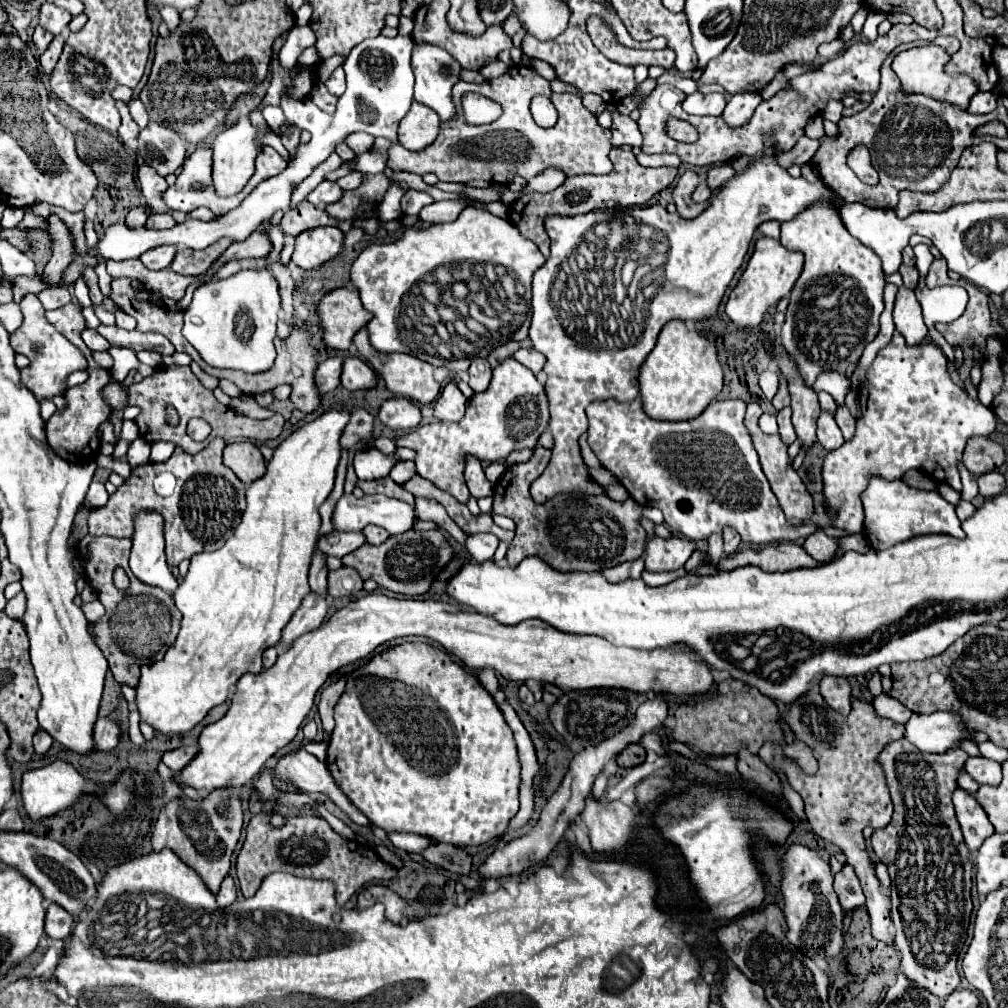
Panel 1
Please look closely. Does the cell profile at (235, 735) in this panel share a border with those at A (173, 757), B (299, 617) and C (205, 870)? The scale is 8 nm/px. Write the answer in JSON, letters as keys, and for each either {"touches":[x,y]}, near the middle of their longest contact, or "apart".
{"A":{"touches":[190,759]},"B":{"touches":[302,635]},"C":{"touches":[221,788]}}

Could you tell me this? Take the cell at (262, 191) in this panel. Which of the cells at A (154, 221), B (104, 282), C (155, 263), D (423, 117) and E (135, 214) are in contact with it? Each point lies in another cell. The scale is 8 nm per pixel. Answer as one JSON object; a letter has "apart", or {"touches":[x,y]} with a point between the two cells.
{"A":{"touches":[160,229]},"B":{"touches":[101,258]},"C":{"touches":[156,247]},"D":{"touches":[401,120]},"E":{"touches":[133,228]}}

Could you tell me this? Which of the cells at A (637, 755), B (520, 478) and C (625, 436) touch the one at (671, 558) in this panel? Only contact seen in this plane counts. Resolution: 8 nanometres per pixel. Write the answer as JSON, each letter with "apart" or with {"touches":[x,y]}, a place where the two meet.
{"A":"apart","B":{"touches":[645,546]},"C":{"touches":[684,537]}}

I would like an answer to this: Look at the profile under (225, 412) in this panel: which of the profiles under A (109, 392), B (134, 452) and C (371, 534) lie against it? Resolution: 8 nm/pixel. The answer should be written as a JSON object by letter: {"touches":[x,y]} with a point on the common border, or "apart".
{"A":{"touches":[128,397]},"B":{"touches":[145,440]},"C":"apart"}

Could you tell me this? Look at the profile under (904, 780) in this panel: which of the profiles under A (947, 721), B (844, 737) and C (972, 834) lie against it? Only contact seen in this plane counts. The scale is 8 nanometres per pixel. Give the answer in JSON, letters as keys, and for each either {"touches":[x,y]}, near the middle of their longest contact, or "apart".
{"A":{"touches":[927,751]},"B":{"touches":[886,783]},"C":{"touches":[959,822]}}

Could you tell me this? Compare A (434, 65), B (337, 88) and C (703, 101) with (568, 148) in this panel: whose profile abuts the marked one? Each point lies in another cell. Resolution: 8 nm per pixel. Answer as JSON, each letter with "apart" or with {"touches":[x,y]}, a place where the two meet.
{"A":{"touches":[452,102]},"B":"apart","C":"apart"}

